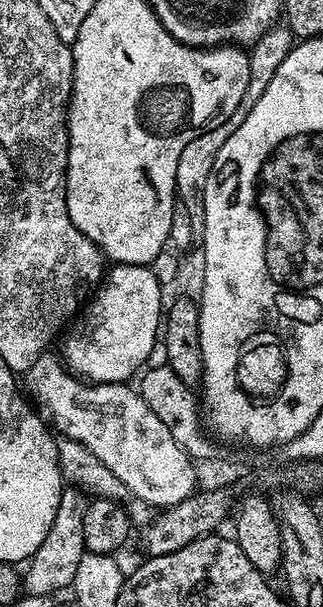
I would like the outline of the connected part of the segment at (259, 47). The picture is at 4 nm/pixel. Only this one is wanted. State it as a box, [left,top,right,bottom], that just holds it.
[176,23,294,242]

